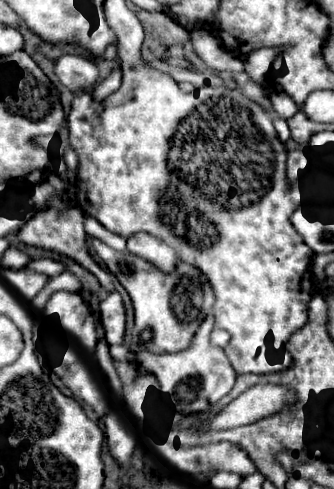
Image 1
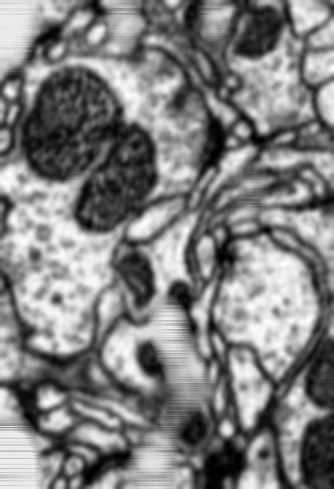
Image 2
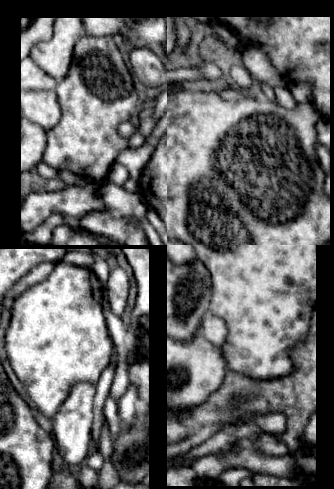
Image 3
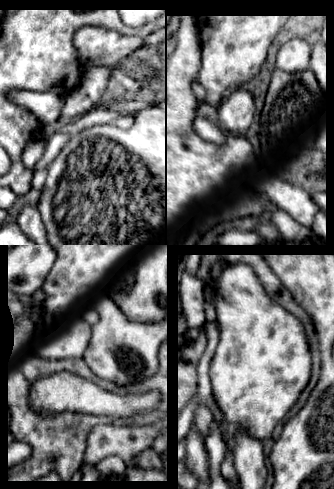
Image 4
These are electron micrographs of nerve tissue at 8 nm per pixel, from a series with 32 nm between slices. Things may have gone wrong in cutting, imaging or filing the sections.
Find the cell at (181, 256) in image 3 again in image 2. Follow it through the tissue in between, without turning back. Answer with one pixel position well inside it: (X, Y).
(154, 218)

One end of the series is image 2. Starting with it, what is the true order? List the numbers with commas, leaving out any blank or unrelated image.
2, 3, 1, 4

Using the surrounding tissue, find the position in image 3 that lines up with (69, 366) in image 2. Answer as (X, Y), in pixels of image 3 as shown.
(254, 390)

